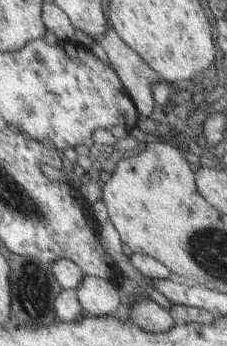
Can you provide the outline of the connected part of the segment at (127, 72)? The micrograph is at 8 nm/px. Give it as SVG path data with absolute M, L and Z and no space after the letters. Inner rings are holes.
M111 21L103 36L97 41L118 72L127 91L133 97L140 116L149 117L155 109L151 87L161 81L158 73L115 31Z

